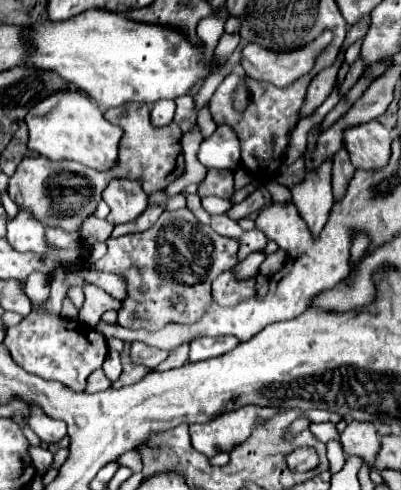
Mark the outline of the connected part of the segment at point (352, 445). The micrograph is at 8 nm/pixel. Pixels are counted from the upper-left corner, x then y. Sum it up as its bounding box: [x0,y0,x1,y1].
[340,421,380,469]

